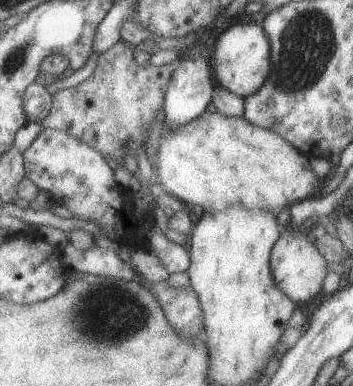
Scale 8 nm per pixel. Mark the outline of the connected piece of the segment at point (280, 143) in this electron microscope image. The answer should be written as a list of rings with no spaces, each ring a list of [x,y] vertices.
[[[204,111],[177,130],[162,133],[156,156],[153,181],[187,208],[200,205],[206,212],[224,211],[234,204],[254,212],[270,210],[273,213],[278,208],[288,210],[293,203],[318,195],[325,180],[325,177],[320,179],[312,172],[307,156],[275,131],[252,125],[243,116],[230,117],[218,112],[210,114]]]

